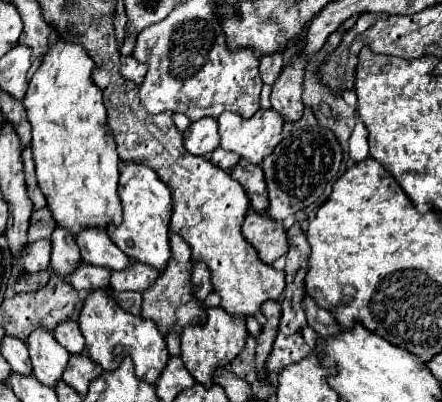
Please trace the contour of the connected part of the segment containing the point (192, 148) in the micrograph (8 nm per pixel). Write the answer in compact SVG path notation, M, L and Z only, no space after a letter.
M202 118L190 124L184 132L184 146L194 156L206 156L220 146L218 122L214 118Z

